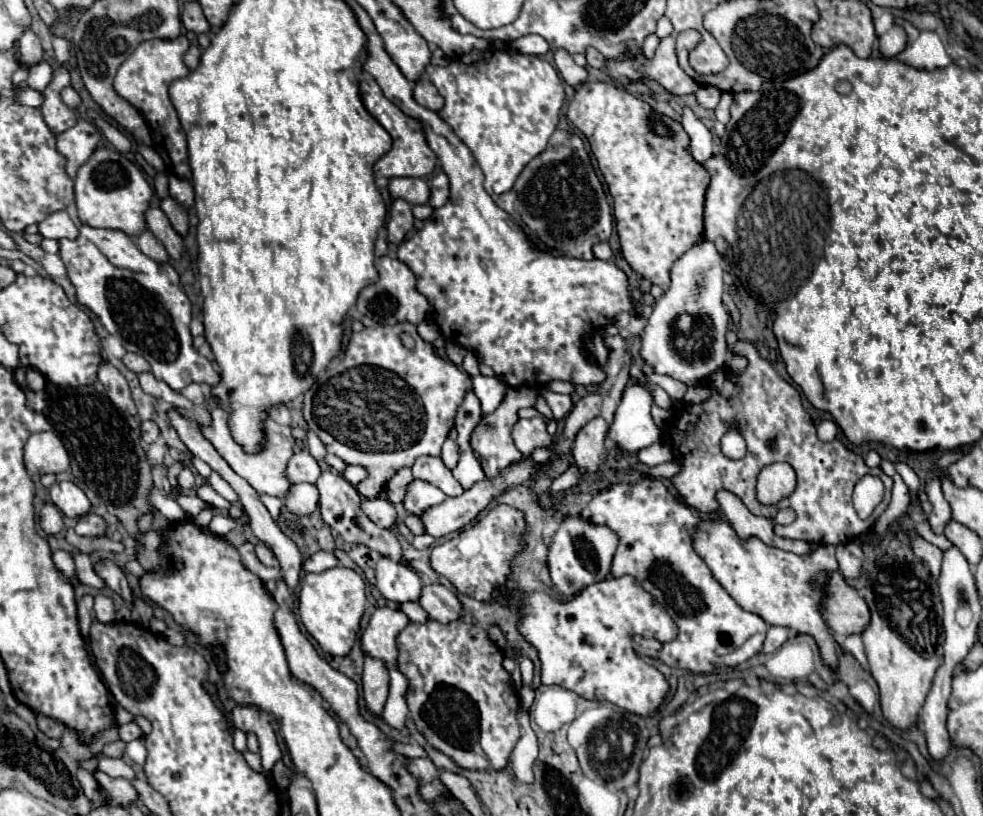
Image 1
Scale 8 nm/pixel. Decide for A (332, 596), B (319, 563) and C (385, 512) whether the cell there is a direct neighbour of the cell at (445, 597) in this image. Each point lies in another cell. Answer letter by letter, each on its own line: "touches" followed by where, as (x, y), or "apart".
A: apart
B: apart
C: apart

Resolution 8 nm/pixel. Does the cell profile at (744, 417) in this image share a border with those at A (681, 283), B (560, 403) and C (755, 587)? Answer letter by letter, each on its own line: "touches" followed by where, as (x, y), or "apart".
A: touches (713, 374)
B: apart
C: touches (829, 543)

